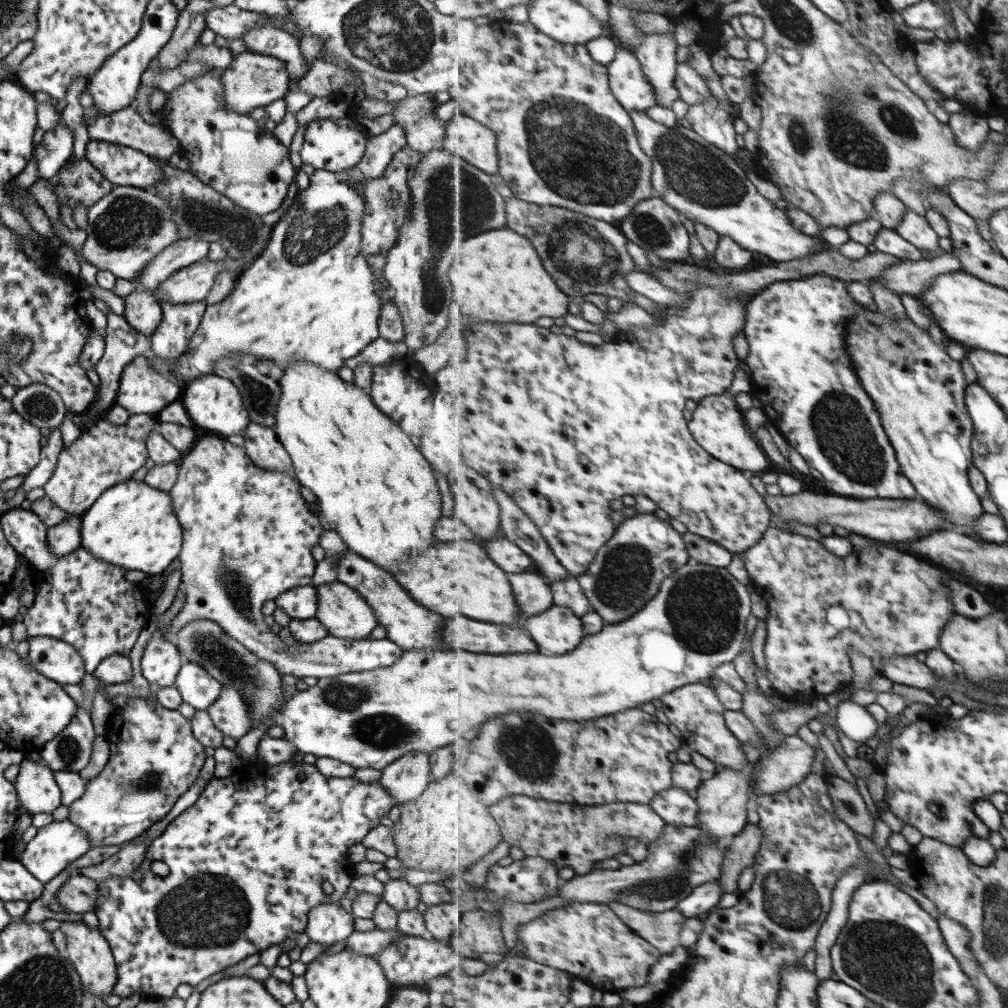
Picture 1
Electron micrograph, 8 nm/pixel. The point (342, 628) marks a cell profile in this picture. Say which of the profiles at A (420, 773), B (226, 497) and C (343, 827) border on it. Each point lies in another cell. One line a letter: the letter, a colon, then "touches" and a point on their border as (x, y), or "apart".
A: apart
B: touches (345, 638)
C: apart

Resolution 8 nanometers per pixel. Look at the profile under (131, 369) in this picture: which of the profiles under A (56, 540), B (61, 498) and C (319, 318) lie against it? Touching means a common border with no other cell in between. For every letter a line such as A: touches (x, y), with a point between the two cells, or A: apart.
A: apart
B: touches (142, 414)
C: touches (160, 373)

